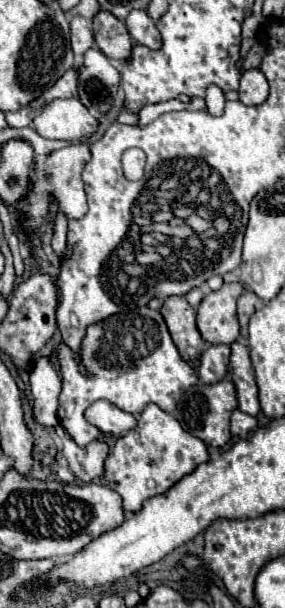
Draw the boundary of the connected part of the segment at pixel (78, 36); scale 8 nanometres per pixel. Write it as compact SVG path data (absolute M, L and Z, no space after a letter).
M81 16L71 18L71 46L75 52L75 64L83 60L83 54L93 46L93 30L89 22Z

